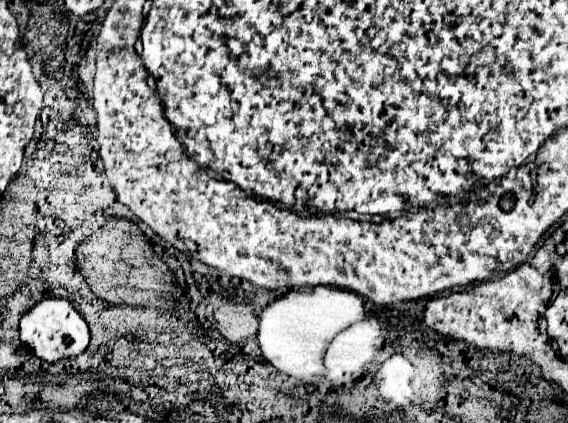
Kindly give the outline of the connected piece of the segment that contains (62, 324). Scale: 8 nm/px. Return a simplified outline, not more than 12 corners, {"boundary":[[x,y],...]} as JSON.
{"boundary":[[46,297],[20,317],[20,339],[42,361],[80,355],[82,315]]}

